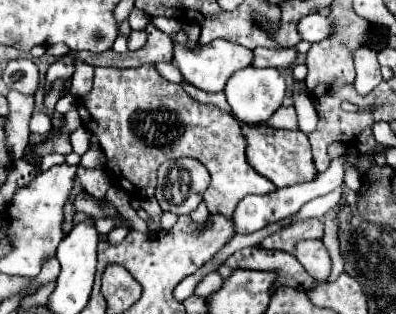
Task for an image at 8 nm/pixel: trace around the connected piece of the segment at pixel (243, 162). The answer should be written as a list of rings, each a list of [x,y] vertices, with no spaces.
[[[145,64],[139,68],[125,68],[125,70],[115,70],[115,68],[95,68],[95,82],[93,90],[89,92],[89,98],[83,96],[77,104],[77,110],[81,114],[83,126],[89,128],[97,138],[107,154],[107,172],[113,178],[113,184],[131,192],[133,196],[139,196],[139,200],[145,200],[155,194],[157,186],[157,168],[165,160],[189,156],[199,160],[211,174],[211,186],[205,192],[205,204],[211,214],[221,214],[225,218],[233,216],[235,206],[249,194],[271,194],[277,190],[273,182],[269,182],[265,176],[253,170],[253,166],[245,158],[245,148],[247,142],[241,134],[241,128],[237,122],[231,118],[229,112],[209,106],[209,104],[199,104],[195,102],[179,84],[167,82],[165,78],[159,76],[153,64]]]

